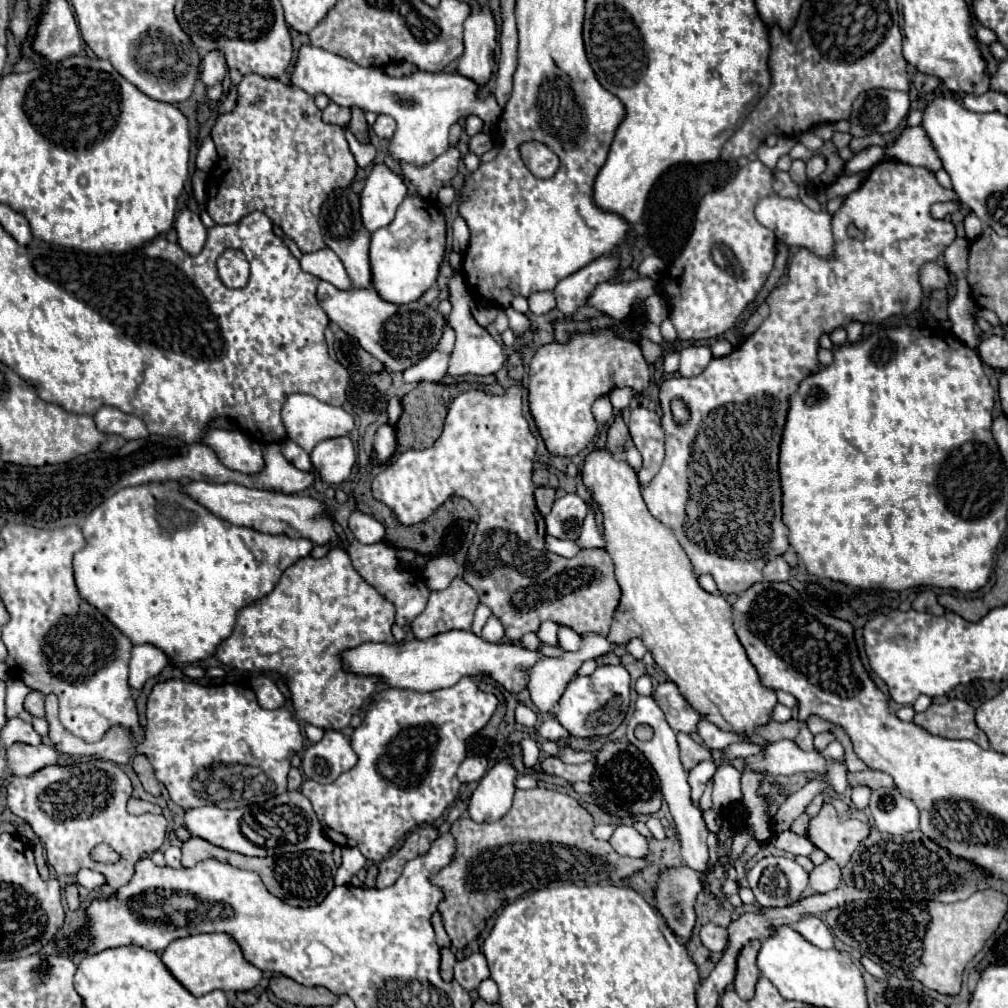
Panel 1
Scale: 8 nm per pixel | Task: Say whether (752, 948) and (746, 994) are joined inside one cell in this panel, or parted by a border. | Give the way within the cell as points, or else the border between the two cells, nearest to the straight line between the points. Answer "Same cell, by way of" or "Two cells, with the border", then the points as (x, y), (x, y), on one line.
Same cell, by way of (746, 971)

